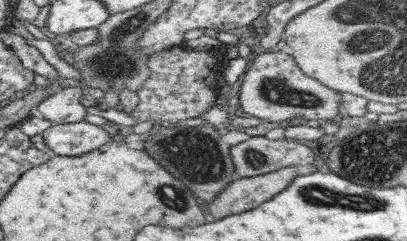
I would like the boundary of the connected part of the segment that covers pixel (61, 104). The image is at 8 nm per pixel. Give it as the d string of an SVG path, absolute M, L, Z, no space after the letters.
M61 88L37 105L38 113L52 124L83 121L86 108L79 101L81 96L79 89Z

